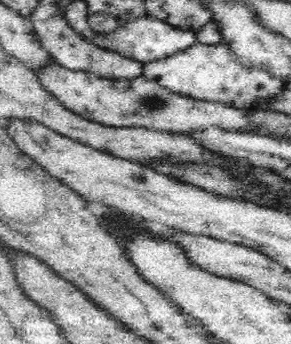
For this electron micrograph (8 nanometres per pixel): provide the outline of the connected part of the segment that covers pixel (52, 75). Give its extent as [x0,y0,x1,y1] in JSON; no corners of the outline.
[33,61,252,134]

